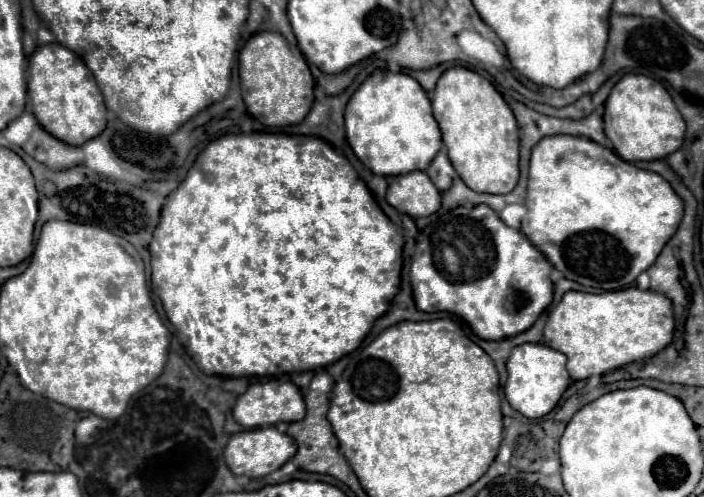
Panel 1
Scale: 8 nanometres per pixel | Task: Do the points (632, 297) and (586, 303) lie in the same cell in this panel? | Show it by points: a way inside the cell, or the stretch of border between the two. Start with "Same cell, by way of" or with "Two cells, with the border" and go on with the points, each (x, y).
Same cell, by way of (585, 302)

